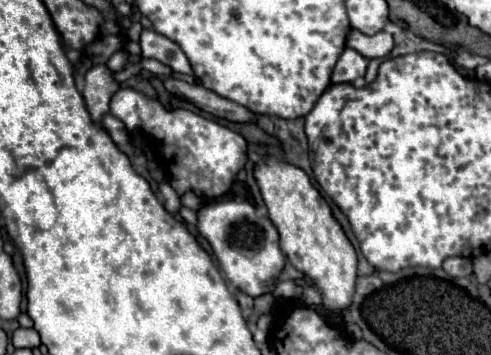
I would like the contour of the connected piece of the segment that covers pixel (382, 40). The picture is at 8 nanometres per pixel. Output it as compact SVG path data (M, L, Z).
M350 30L346 38L346 46L358 50L364 58L386 58L394 48L394 38L388 32L378 32L374 36L366 36L360 30Z

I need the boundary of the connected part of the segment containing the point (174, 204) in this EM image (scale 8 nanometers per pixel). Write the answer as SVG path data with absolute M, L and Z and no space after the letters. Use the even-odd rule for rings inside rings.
M162 184L160 186L160 194L162 194L162 200L164 200L164 208L168 210L168 212L178 212L180 210L180 194L172 188L172 186L168 186L168 184Z

